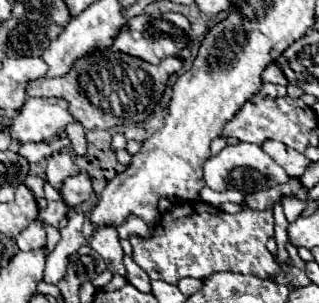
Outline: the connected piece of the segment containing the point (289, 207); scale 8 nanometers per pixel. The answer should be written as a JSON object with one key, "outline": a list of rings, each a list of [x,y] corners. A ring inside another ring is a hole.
{"outline":[[[286,197],[284,203],[282,203],[282,207],[284,207],[284,213],[286,213],[288,221],[294,221],[300,215],[300,211],[302,211],[300,199],[296,199],[296,197]]]}

